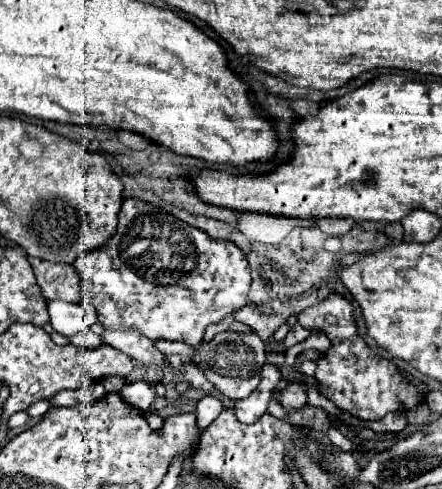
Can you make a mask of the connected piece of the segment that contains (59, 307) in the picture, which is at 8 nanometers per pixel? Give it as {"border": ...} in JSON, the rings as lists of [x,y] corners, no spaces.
{"border":[[[47,301],[47,313],[53,329],[65,337],[73,337],[97,323],[97,311],[87,303]]]}

